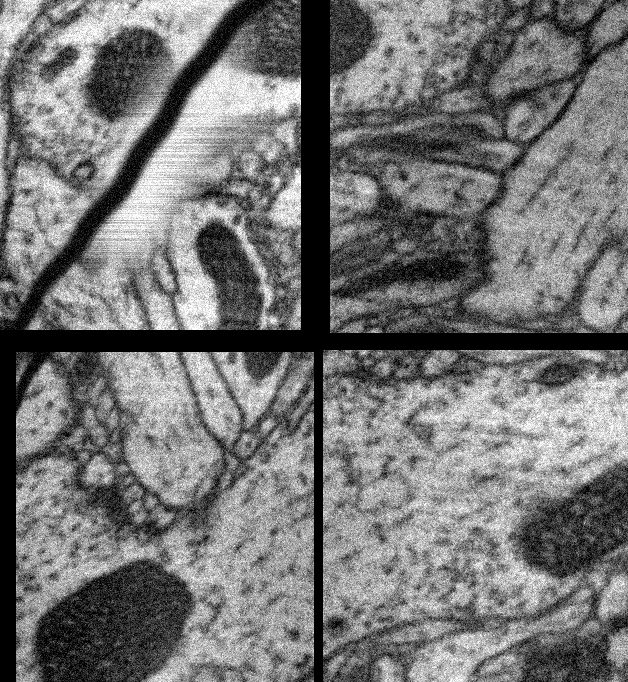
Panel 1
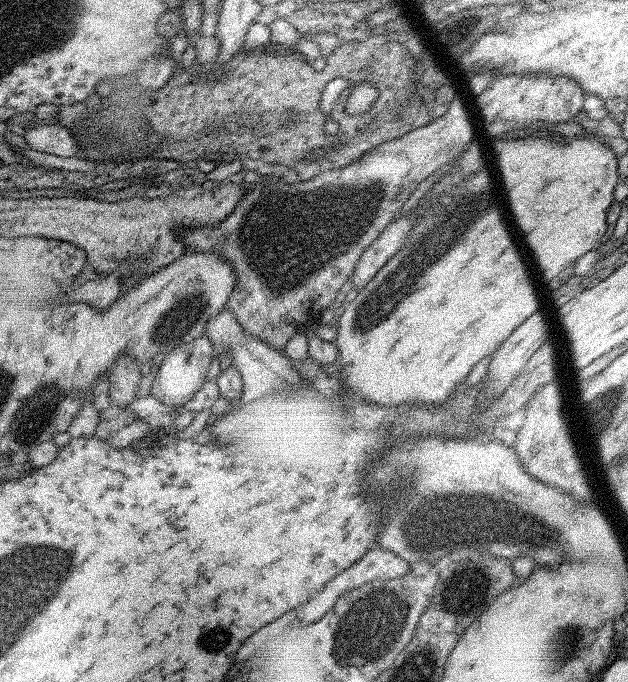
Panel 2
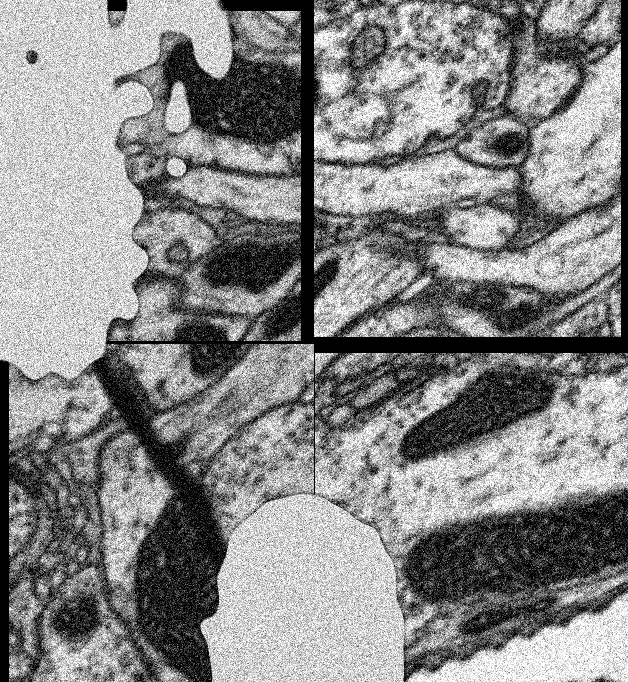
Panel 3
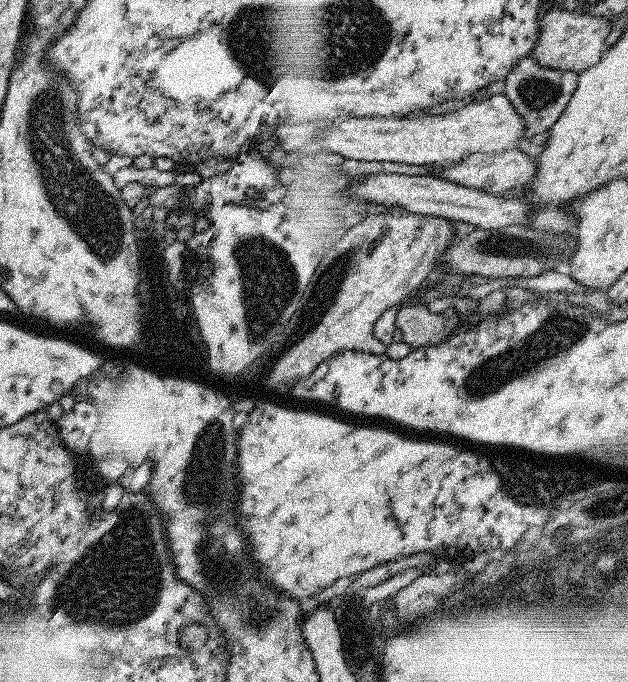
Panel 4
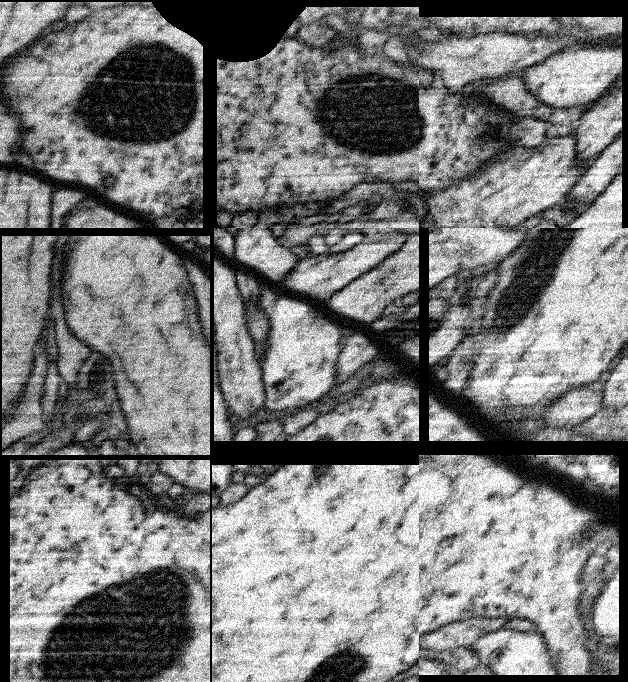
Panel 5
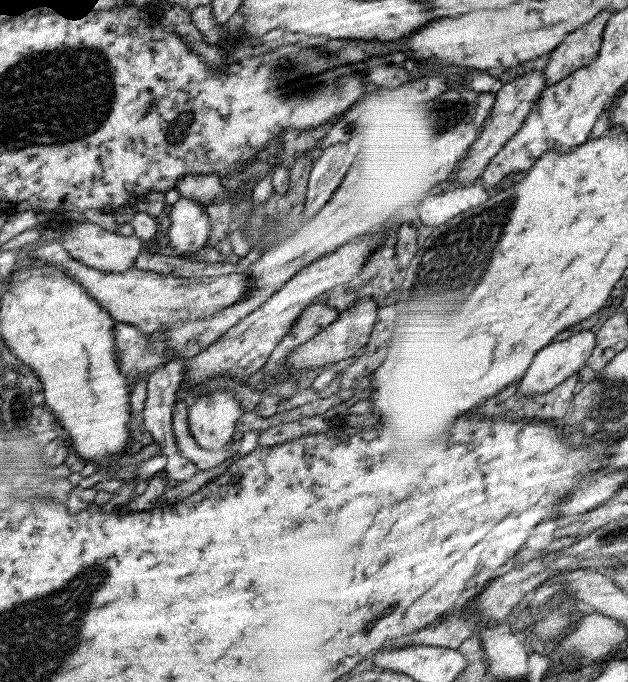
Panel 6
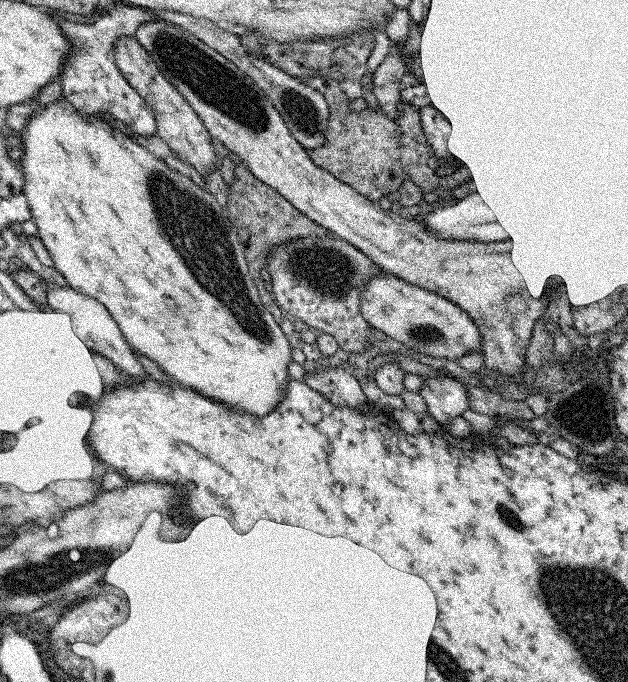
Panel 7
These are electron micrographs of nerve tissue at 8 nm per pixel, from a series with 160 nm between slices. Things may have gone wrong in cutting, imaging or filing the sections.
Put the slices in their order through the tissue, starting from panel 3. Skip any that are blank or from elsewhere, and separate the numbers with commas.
3, 4, 1, 5, 6, 7, 2

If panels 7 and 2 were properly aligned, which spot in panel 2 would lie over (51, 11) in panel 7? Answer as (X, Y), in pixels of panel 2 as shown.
(606, 1)

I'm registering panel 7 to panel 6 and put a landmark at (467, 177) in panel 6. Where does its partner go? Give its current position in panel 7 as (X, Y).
(174, 126)

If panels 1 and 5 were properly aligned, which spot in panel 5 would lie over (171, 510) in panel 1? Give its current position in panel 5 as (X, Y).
(191, 518)

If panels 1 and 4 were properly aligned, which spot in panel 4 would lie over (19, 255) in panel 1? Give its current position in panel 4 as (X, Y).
(7, 232)

